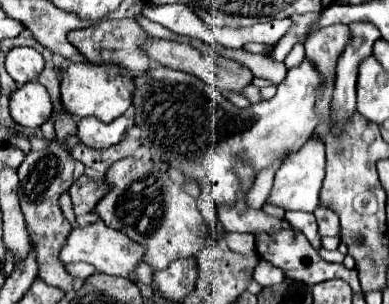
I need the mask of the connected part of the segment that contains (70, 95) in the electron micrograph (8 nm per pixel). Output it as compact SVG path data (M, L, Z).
M79 62L69 64L63 70L61 80L61 100L63 106L75 116L97 116L101 122L111 122L113 118L125 114L125 110L133 104L133 88L135 88L135 74L129 70L119 70L119 64L113 64L113 72L107 70L107 64L91 64Z

